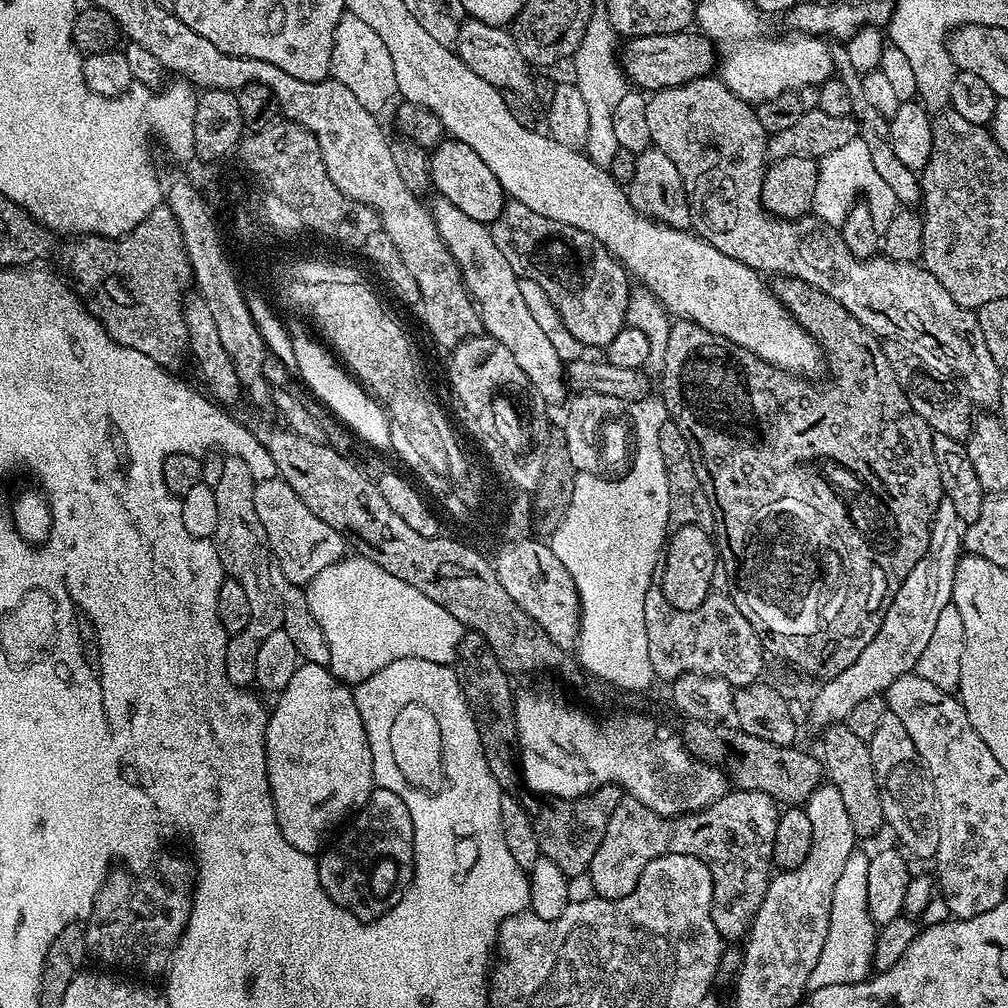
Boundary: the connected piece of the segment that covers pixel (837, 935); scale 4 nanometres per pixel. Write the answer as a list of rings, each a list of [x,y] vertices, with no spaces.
[[[857,850],[846,858],[846,867],[834,886],[834,898],[830,906],[830,926],[822,954],[810,970],[808,988],[838,986],[839,984],[857,984],[859,980],[869,979],[874,968],[876,954],[876,937],[878,926],[872,920],[868,909],[866,878],[870,878],[870,856],[863,850]]]

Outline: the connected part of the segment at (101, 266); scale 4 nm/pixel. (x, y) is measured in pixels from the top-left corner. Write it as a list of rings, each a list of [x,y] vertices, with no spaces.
[[[161,202],[145,220],[124,236],[80,234],[64,244],[64,268],[77,280],[75,291],[86,301],[86,307],[103,326],[111,340],[146,354],[165,370],[173,370],[189,355],[188,331],[184,321],[184,280],[192,280],[192,267],[182,242],[176,215]]]

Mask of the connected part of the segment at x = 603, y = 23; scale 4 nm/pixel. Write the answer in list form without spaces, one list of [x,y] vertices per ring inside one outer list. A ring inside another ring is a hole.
[[[593,15],[591,22],[586,26],[586,34],[578,46],[576,55],[570,60],[570,64],[576,67],[575,86],[582,90],[582,99],[586,101],[586,111],[590,117],[590,130],[586,134],[586,154],[599,168],[608,168],[616,156],[617,149],[620,148],[618,138],[614,138],[614,106],[618,106],[618,102],[622,102],[622,98],[630,90],[630,81],[624,75],[618,59],[616,40],[618,41],[618,34],[612,29],[607,15]]]

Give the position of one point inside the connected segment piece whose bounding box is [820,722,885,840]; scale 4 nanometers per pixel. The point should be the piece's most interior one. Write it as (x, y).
(846, 758)

